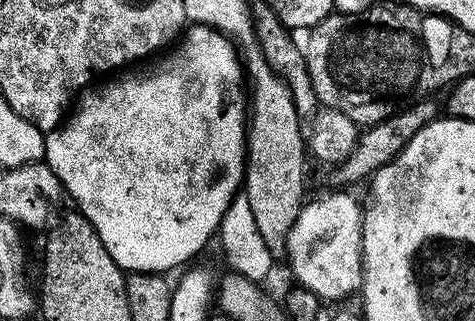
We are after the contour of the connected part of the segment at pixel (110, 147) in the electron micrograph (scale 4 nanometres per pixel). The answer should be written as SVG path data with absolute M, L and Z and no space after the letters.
M206 26L188 27L178 41L179 49L176 52L168 51L151 62L156 62L156 64L148 63L146 65L146 67L148 66L147 72L127 70L119 74L124 74L124 76L116 75L114 78L104 79L100 83L104 83L100 88L95 88L96 86L84 88L79 93L77 103L70 115L66 117L65 123L46 133L43 142L43 155L47 167L52 168L57 174L64 193L70 199L72 196L79 203L78 211L97 230L105 250L109 250L113 262L117 262L117 266L122 268L124 273L157 272L167 274L170 273L170 268L180 267L179 269L182 269L187 264L186 260L193 259L210 242L211 236L213 240L219 231L227 208L236 199L235 191L238 188L240 191L241 185L244 183L245 129L249 123L249 100L245 95L245 68L241 63L240 53L233 47L230 39L219 38L219 41L215 41L215 39L217 39L216 33Z

